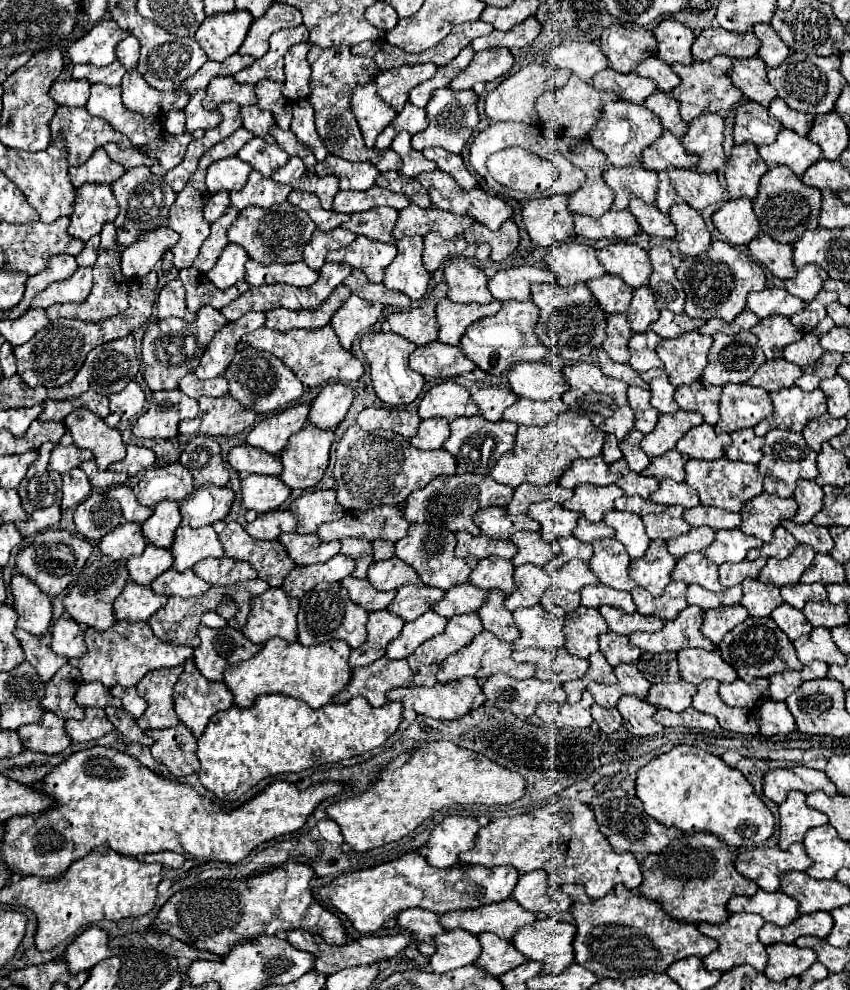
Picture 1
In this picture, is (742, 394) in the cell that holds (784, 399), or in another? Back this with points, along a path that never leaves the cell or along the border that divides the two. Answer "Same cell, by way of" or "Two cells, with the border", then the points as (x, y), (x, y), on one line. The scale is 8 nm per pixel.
Two cells, with the border (753, 428), (761, 420), (766, 419), (766, 417), (769, 417), (773, 413), (773, 403), (770, 399), (769, 394)

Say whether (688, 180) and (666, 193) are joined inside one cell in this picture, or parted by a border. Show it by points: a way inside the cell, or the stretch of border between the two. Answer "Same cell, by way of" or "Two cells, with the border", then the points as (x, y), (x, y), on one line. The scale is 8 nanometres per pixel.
Two cells, with the border (667, 171), (670, 178), (670, 183), (672, 183), (672, 185), (674, 186), (678, 199)

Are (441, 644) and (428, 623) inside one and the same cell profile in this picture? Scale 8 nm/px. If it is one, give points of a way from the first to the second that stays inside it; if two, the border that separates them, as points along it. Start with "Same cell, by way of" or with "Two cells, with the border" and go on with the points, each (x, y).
Two cells, with the border (406, 658), (414, 653), (420, 645), (428, 641), (428, 639), (441, 635), (446, 628), (448, 619)

